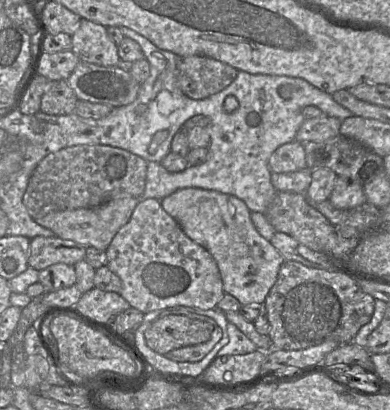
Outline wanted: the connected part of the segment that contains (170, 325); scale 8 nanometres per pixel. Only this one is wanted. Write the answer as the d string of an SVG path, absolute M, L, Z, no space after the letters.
M167 315L154 320L145 330L145 341L153 351L164 355L174 349L207 341L213 326L184 315Z

